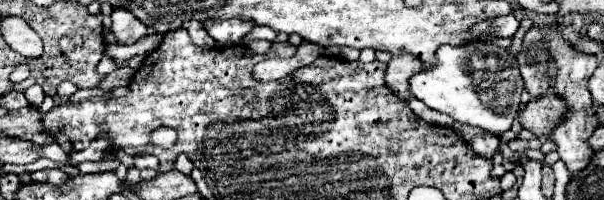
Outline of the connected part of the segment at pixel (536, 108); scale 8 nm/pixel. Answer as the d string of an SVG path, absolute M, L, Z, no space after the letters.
M556 93L534 99L524 107L524 111L520 111L522 127L532 131L536 137L550 135L550 129L554 129L554 125L562 121L562 113L566 113L564 109L566 103Z

